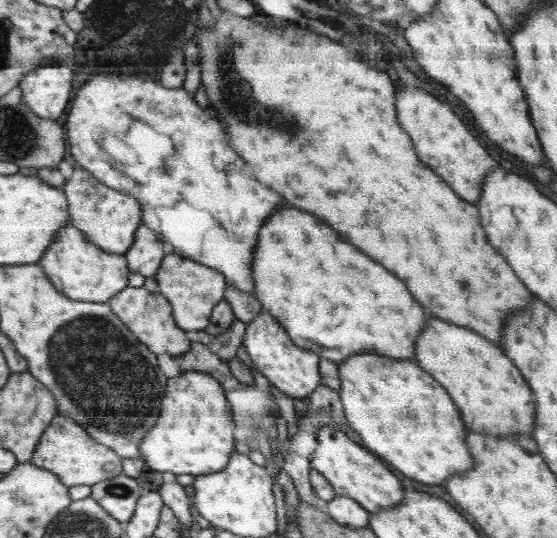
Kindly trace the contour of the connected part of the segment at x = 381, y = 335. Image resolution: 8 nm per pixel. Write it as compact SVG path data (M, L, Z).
M287 206L287 208L281 208L279 212L275 212L275 216L271 216L271 220L267 220L267 226L263 226L262 230L263 232L259 232L259 256L255 256L254 258L254 296L259 300L261 306L263 306L263 311L269 312L271 316L276 317L282 323L283 328L289 333L290 339L296 345L304 349L311 349L318 356L329 359L336 364L345 363L347 356L359 354L359 352L377 352L377 354L391 356L391 358L413 358L413 344L415 344L415 338L419 336L419 332L423 328L425 316L423 316L421 304L417 304L413 300L413 296L409 294L407 286L401 280L397 282L397 278L391 272L387 272L381 264L373 262L369 256L357 252L357 248L353 244L341 242L337 230L329 228L321 218L311 216L309 212L301 212L295 206Z

